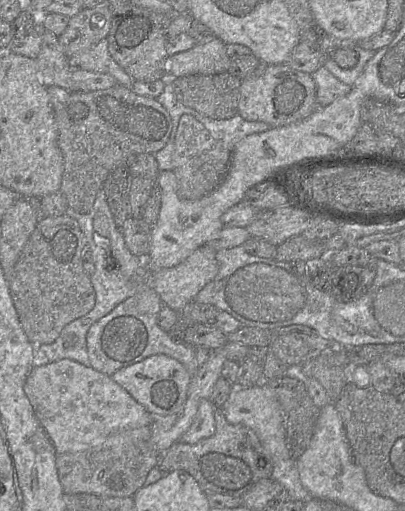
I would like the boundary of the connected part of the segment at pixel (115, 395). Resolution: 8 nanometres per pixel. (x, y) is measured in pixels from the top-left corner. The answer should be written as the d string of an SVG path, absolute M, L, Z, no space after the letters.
M70 359L34 366L24 391L57 454L88 450L116 432L148 426L153 420L111 376Z

